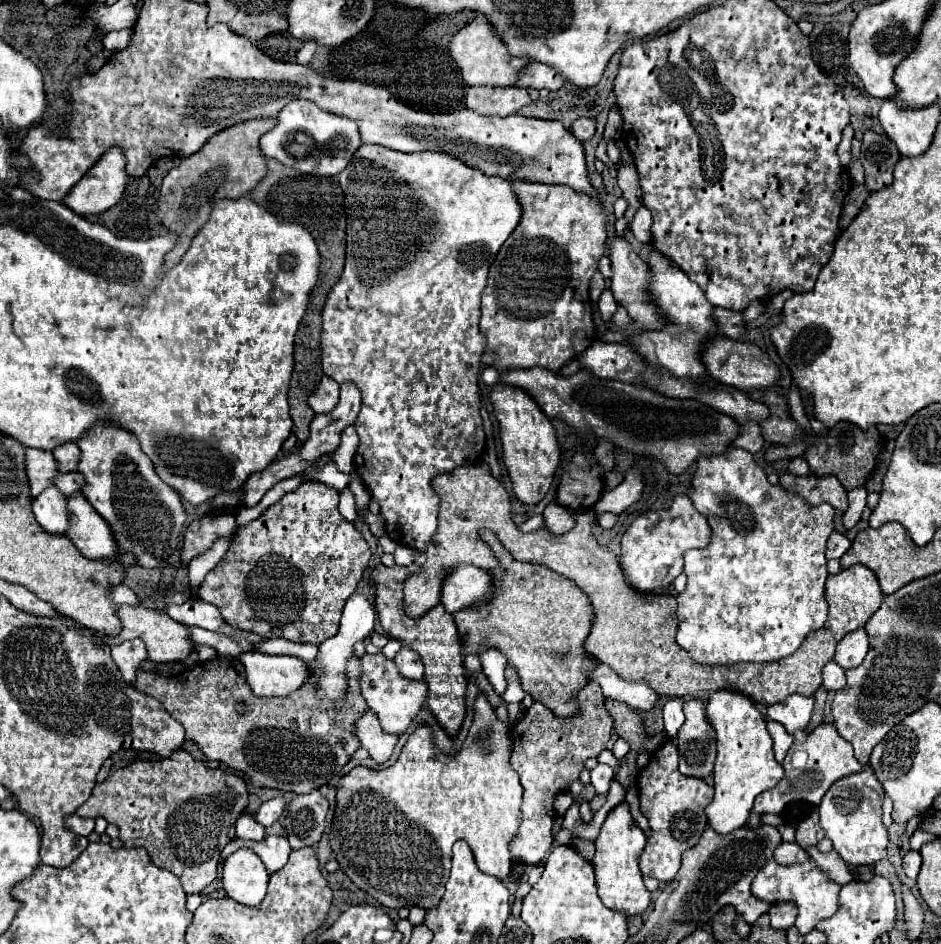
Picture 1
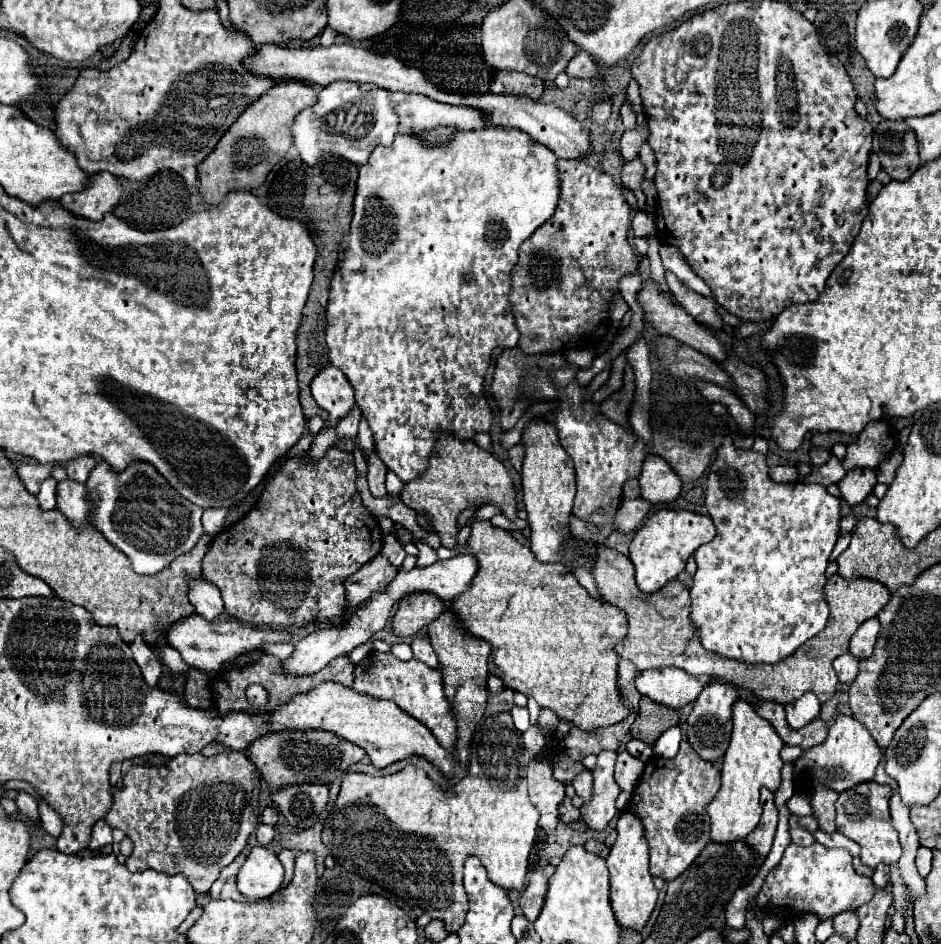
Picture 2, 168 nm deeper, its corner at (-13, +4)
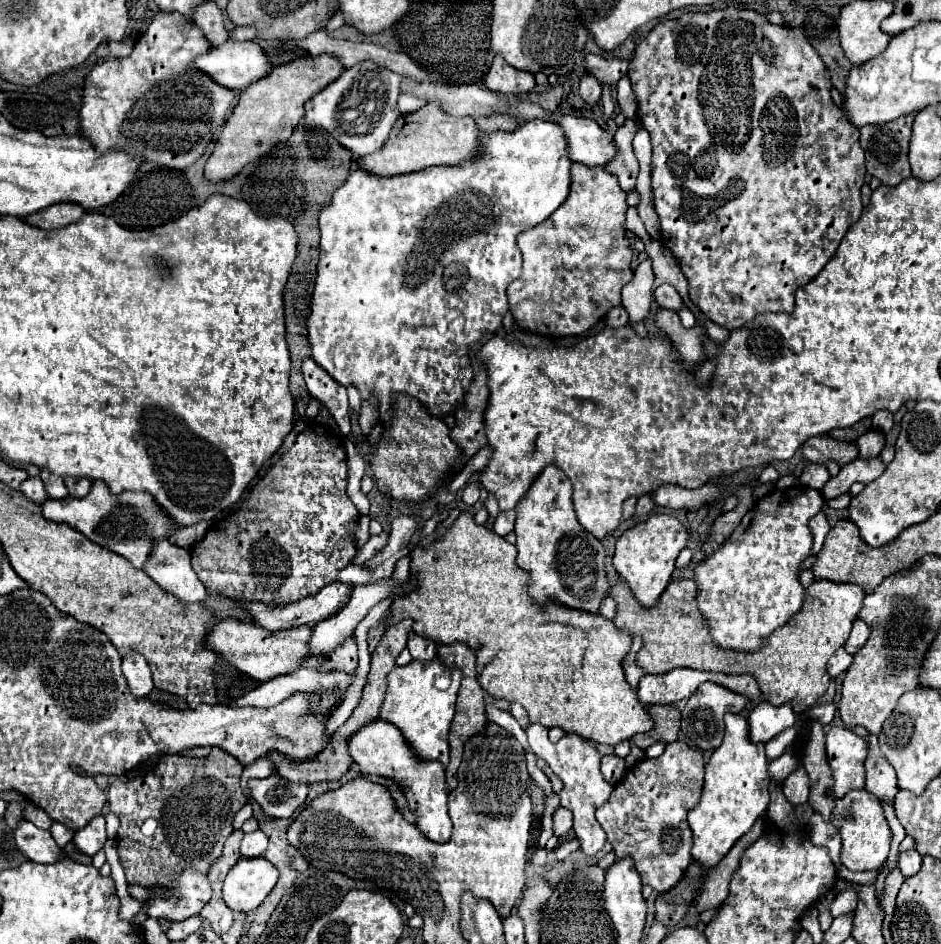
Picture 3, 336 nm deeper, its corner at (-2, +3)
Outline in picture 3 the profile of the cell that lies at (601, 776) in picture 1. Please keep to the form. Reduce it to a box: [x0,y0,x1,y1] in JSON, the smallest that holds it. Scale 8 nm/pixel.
[525,725,613,855]

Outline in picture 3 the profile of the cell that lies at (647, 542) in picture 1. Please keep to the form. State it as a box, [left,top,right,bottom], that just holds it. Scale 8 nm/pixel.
[613,515,689,607]

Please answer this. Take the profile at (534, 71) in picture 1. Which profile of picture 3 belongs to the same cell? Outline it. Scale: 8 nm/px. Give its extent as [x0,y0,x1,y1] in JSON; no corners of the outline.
[585,55,631,85]

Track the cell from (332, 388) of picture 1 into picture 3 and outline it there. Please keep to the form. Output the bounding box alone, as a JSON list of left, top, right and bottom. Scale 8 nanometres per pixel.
[303,357,351,437]

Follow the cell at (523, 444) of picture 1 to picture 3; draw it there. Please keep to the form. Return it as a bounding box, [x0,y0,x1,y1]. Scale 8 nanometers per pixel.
[515,465,609,613]

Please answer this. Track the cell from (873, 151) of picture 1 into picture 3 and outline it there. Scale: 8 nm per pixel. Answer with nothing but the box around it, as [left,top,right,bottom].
[859,113,915,185]

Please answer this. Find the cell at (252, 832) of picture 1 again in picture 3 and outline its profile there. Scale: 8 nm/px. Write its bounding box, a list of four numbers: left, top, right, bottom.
[241,831,267,859]

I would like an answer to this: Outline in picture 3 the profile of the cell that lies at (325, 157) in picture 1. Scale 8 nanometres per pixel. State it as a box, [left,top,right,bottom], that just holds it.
[305,59,401,157]

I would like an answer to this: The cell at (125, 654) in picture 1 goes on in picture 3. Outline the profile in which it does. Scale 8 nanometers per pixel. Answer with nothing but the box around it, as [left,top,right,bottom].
[123,653,153,697]

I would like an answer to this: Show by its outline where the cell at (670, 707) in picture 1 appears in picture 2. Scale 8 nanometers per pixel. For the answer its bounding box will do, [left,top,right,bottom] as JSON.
[652,726,680,758]

